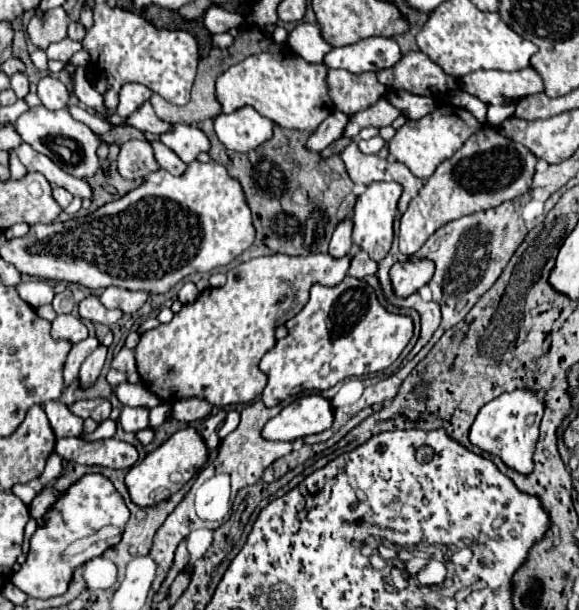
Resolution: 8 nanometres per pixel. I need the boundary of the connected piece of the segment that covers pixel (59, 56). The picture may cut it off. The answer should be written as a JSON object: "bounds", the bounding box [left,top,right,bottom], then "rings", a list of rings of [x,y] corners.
{"bounds":[47,37,81,63],"rings":[[[67,37],[67,39],[59,41],[59,43],[51,43],[47,47],[47,57],[57,59],[61,63],[67,63],[73,57],[73,53],[77,53],[77,51],[81,51],[81,43]]]}

